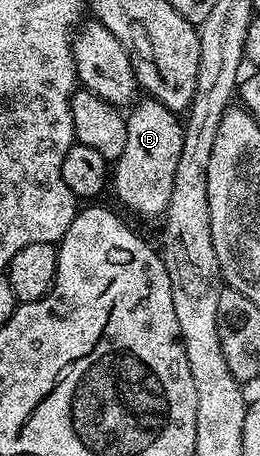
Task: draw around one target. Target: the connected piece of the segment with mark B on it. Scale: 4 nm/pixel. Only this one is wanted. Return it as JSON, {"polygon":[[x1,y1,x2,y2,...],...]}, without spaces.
{"polygon":[[155,98,143,99,134,102,128,112,125,121,127,145,123,145,123,153,112,168,111,187,117,190,118,201,127,210,145,219,160,220,171,201,171,187,175,185,179,153,183,153,185,129,178,112,167,109,167,105]]}

